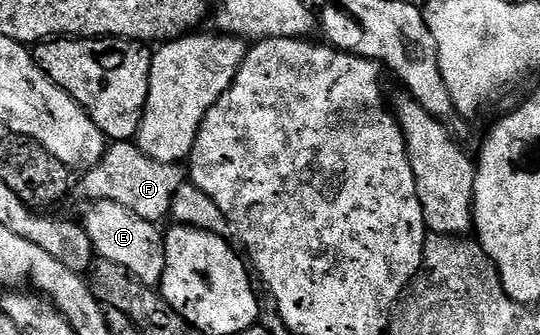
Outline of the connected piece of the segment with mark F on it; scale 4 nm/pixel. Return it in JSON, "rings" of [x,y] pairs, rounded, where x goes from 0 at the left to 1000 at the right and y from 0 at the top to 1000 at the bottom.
{"rings":[[[215,424],[194,451],[193,472],[154,516],[148,573],[163,603],[204,597],[233,615],[256,651],[296,663],[319,630],[330,555],[344,546],[344,513],[333,490],[309,490],[278,472],[244,424]]]}

